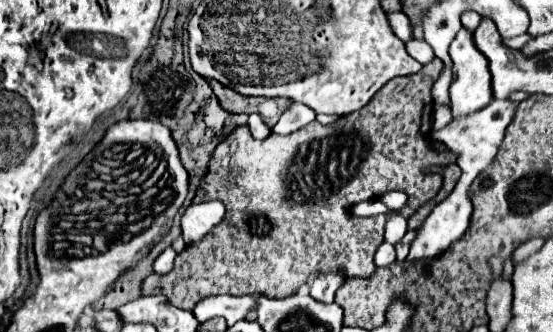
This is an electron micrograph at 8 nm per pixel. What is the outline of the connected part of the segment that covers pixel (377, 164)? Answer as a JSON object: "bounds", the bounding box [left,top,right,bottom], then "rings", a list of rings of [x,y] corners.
{"bounds":[143,58,455,310],"rings":[[[433,58],[421,68],[421,72],[405,78],[393,78],[393,82],[385,84],[373,96],[373,102],[369,102],[365,110],[343,116],[331,126],[323,126],[315,120],[293,134],[271,134],[265,140],[255,140],[247,126],[235,128],[233,134],[215,148],[209,174],[203,178],[193,198],[195,204],[221,200],[227,208],[225,218],[201,242],[187,246],[175,258],[175,266],[169,274],[149,274],[143,280],[143,294],[163,294],[173,306],[193,310],[199,300],[213,294],[261,294],[275,300],[289,298],[313,272],[337,272],[345,278],[369,278],[377,270],[373,256],[383,242],[387,214],[379,214],[371,218],[371,224],[365,224],[365,218],[351,218],[347,208],[357,200],[371,200],[389,190],[403,190],[409,196],[409,202],[401,210],[401,216],[409,218],[419,206],[439,192],[443,178],[429,168],[455,162],[455,154],[435,154],[429,146],[429,124],[433,112],[431,90],[441,70],[443,62]]]}

